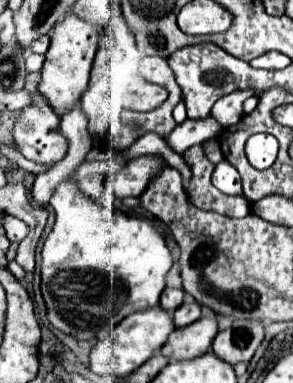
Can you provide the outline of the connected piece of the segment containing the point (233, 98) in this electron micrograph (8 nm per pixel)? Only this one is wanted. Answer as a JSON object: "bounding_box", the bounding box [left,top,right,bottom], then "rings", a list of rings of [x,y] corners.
{"bounding_box":[211,93,253,127],"rings":[[[229,93],[227,97],[219,99],[215,103],[215,109],[211,111],[211,117],[215,117],[223,127],[237,125],[243,117],[243,101],[251,97],[253,93]]]}

